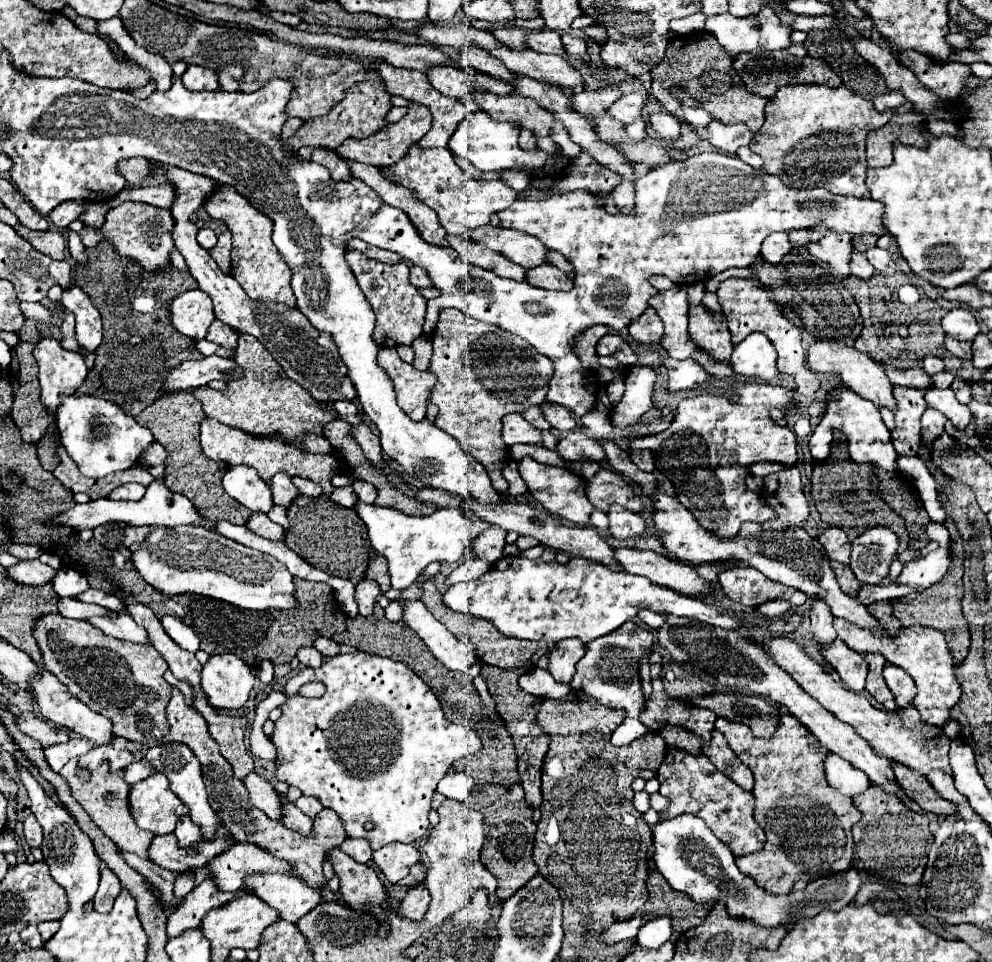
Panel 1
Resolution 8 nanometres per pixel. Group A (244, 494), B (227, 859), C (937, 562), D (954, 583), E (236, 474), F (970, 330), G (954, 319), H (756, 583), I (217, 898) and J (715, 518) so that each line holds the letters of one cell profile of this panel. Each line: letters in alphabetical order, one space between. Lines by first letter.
A E
B
C
D
F G
H
I
J

